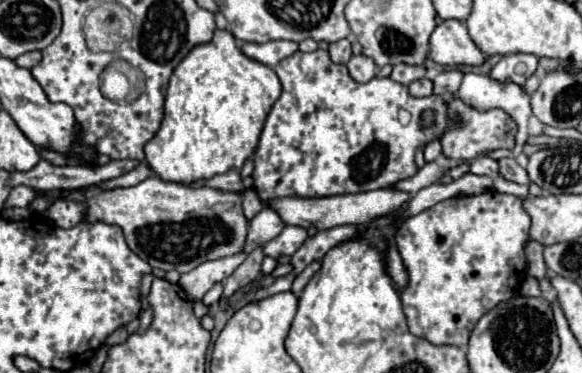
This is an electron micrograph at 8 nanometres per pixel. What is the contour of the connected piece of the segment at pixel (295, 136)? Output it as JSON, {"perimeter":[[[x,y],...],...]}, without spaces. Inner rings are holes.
{"perimeter":[[[316,50],[312,54],[296,52],[290,58],[284,58],[274,70],[282,82],[282,96],[272,106],[260,134],[258,148],[252,156],[254,190],[264,202],[282,196],[322,198],[390,188],[398,180],[410,178],[418,172],[414,162],[418,146],[440,138],[444,128],[452,124],[452,120],[448,120],[448,106],[442,96],[434,94],[428,98],[414,98],[408,94],[408,86],[394,82],[392,78],[372,78],[370,82],[360,84],[348,74],[344,64],[334,64],[326,50]],[[400,108],[412,114],[412,122],[408,126],[402,126],[398,120]],[[424,110],[434,112],[434,124],[428,128],[418,128],[418,118],[422,118]]]}

